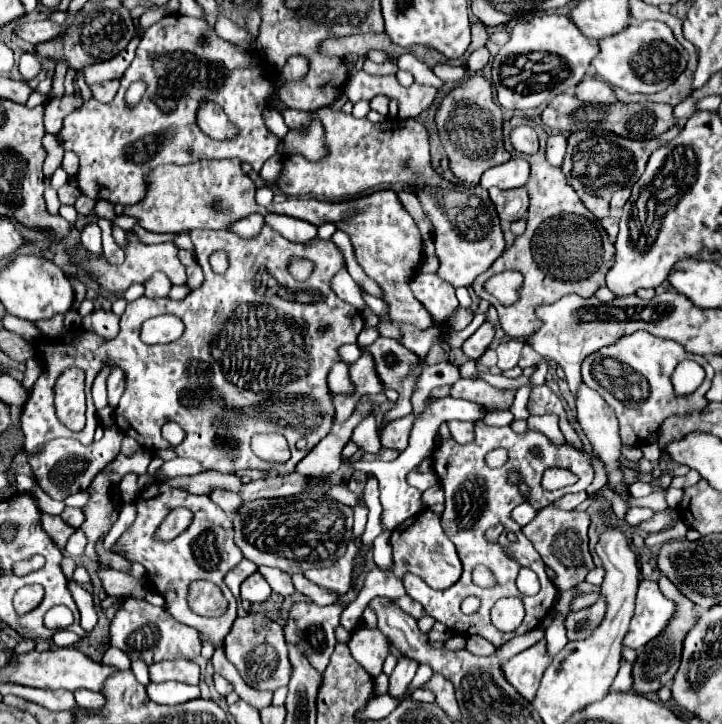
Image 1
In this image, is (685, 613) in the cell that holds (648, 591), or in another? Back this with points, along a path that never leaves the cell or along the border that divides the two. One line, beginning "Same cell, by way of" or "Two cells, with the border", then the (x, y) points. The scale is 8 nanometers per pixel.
Two cells, with the border (652, 640), (664, 630), (664, 627), (667, 625), (667, 622), (670, 622), (675, 611), (675, 603), (660, 591), (657, 581)

